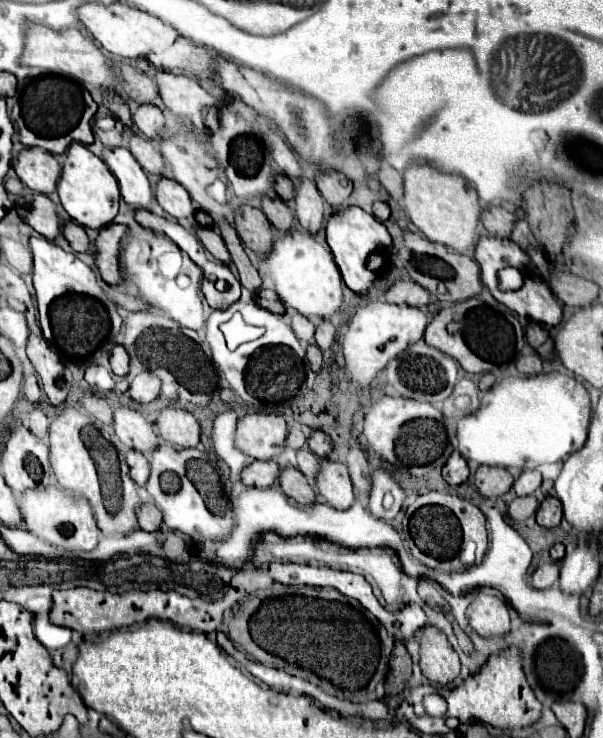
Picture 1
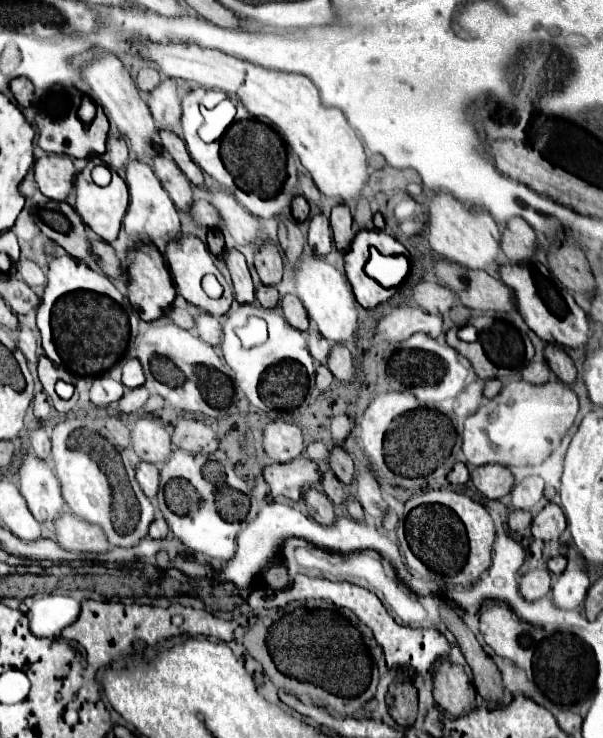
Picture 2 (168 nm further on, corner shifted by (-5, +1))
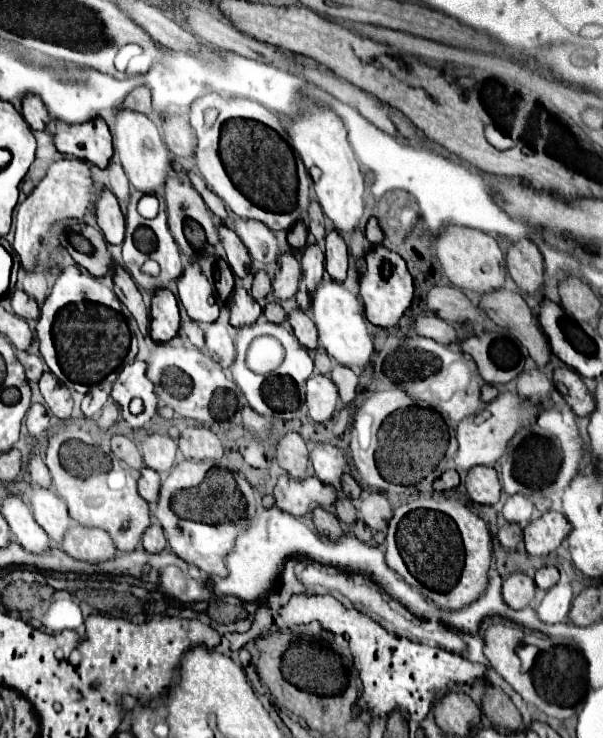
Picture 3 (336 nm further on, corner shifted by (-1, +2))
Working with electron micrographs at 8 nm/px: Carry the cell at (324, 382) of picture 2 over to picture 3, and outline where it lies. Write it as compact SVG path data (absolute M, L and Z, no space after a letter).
M313 375L307 381L307 407L309 415L317 423L325 423L331 419L337 407L337 387L325 375Z

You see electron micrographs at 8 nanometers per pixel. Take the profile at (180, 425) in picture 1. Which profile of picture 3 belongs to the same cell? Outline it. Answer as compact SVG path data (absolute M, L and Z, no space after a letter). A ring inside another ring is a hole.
M205 427L183 429L179 437L179 451L183 453L185 459L195 459L195 461L203 461L203 459L217 461L223 455L219 437ZM191 449L199 449L199 451L191 451Z

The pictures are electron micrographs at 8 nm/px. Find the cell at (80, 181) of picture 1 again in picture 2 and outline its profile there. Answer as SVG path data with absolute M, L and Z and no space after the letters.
M91 158L89 160L89 166L77 176L77 182L75 182L75 192L77 192L77 214L83 218L83 222L95 232L99 234L103 240L105 238L117 238L119 234L119 228L121 228L121 222L123 222L123 216L127 212L127 200L129 200L129 192L127 192L127 186L125 182L119 178L119 174L115 170L111 170L113 178L111 178L111 184L101 188L97 186L93 180L91 180L91 170L95 164L103 164L99 158Z

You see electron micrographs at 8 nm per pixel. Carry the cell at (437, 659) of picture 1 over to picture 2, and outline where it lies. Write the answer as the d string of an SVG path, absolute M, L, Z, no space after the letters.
M443 660L433 672L433 696L447 718L465 716L475 708L475 690L461 666Z

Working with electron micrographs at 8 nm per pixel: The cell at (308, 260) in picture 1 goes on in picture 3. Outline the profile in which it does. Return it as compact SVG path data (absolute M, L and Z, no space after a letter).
M325 273L321 283L311 295L311 311L313 311L313 323L319 331L319 345L337 363L363 369L373 353L373 341L365 325L363 303L351 291L347 291L339 281L331 281L331 277Z

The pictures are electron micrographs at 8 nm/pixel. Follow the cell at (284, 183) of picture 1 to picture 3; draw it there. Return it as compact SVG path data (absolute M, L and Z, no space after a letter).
M297 221L297 223L289 229L287 239L289 239L289 245L291 245L293 249L303 249L305 243L307 243L307 227L305 227L305 223L303 223L303 221Z

